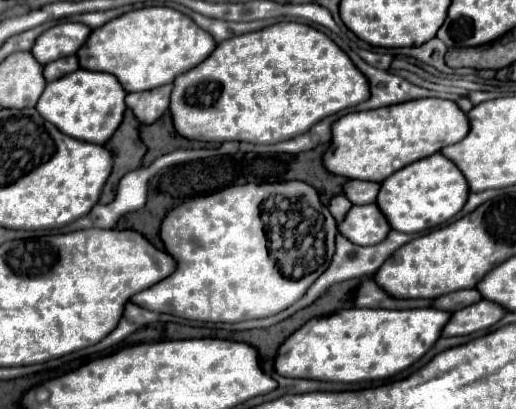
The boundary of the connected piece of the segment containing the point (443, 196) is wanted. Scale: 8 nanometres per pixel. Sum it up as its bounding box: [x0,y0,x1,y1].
[377,154,469,234]

